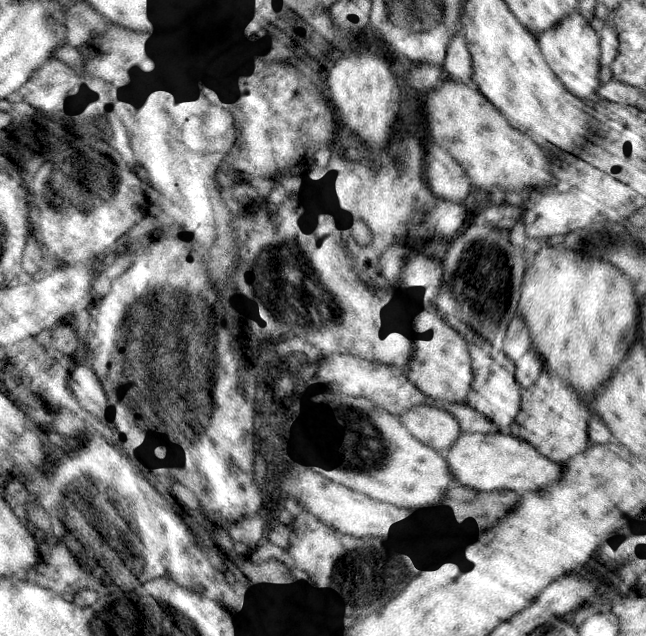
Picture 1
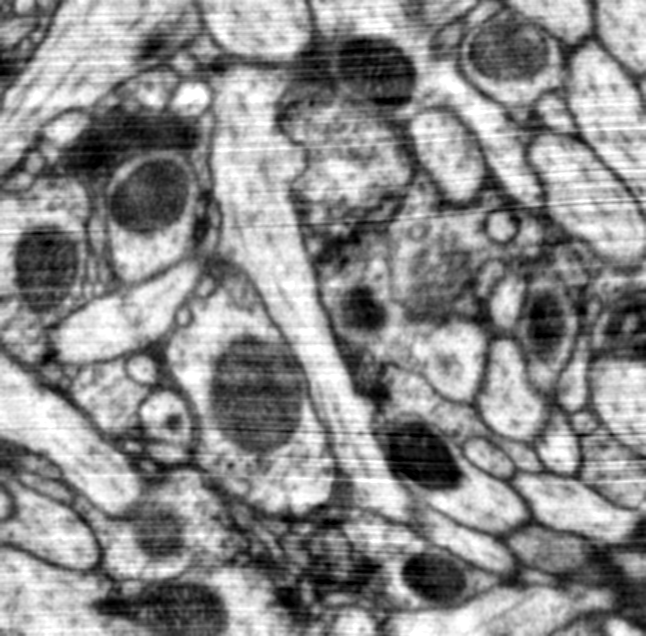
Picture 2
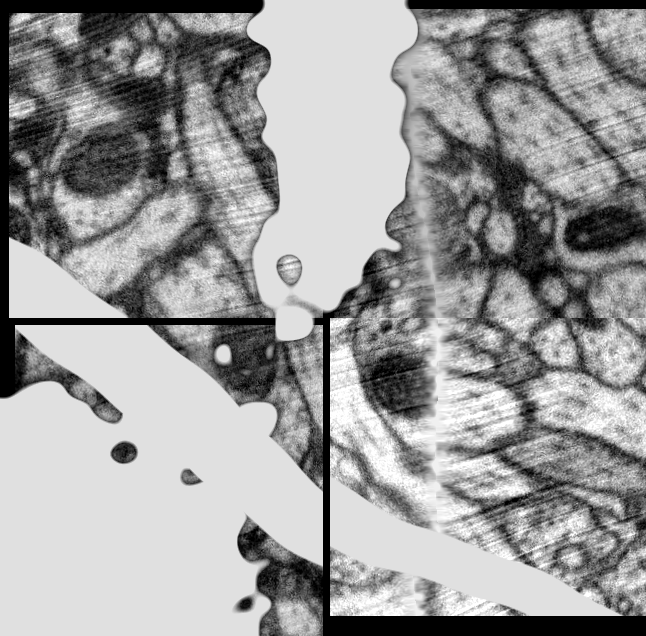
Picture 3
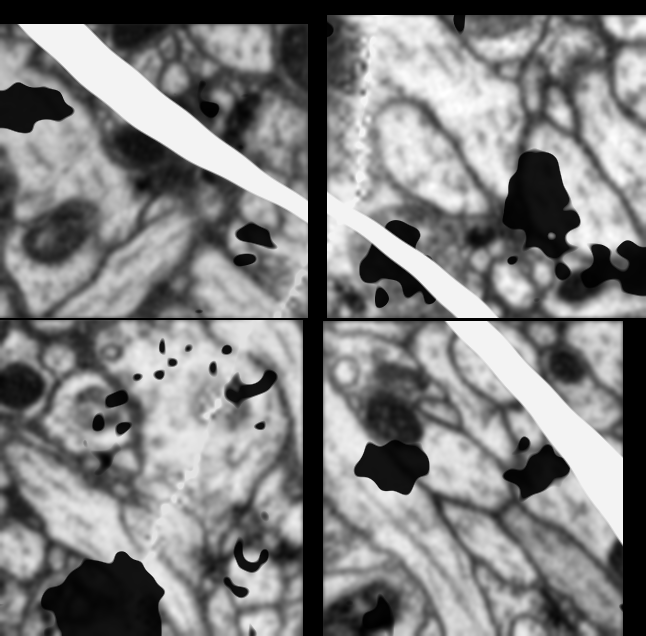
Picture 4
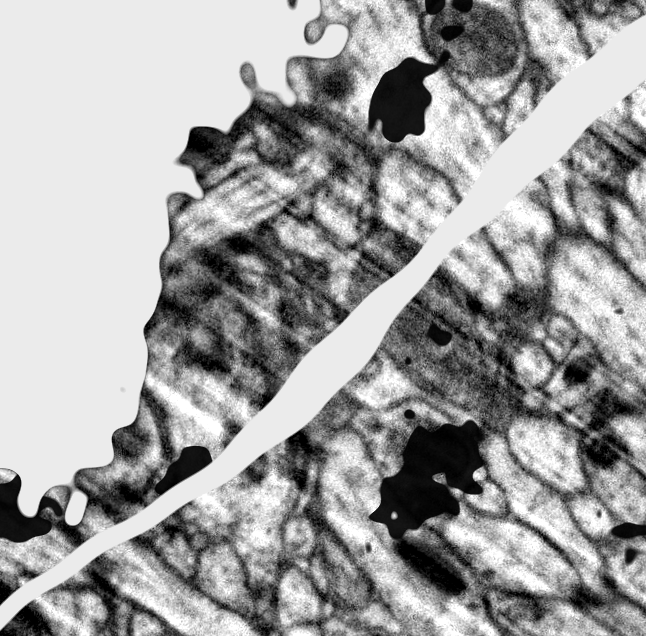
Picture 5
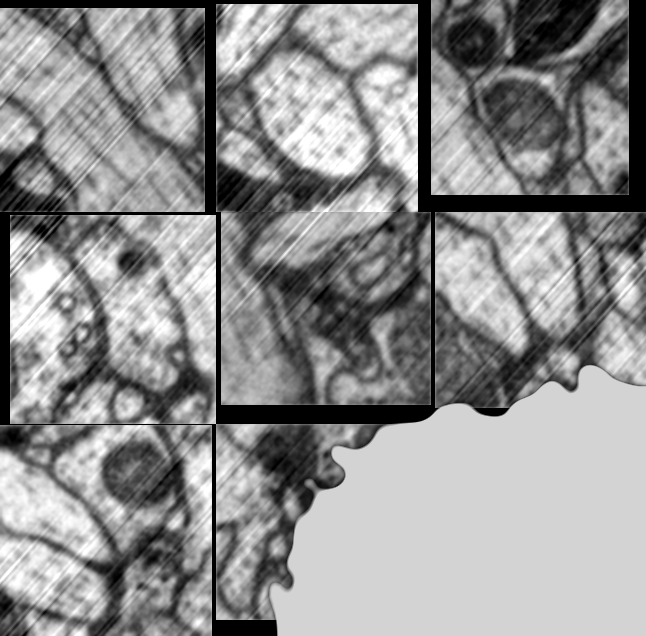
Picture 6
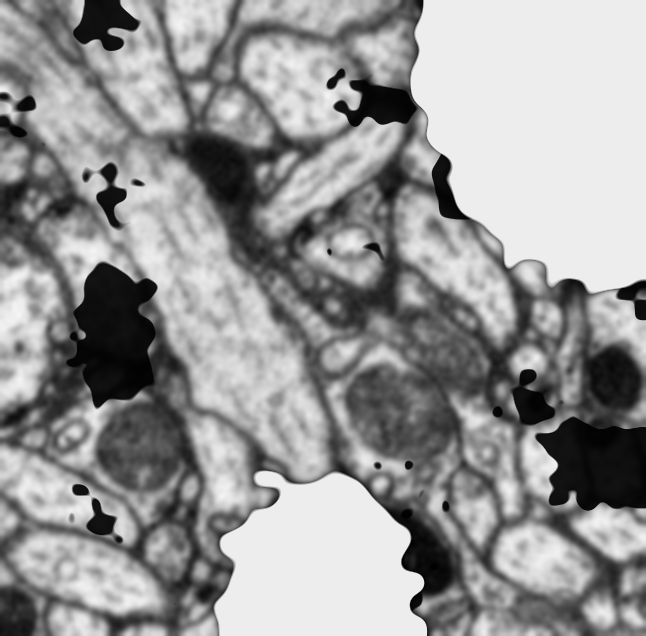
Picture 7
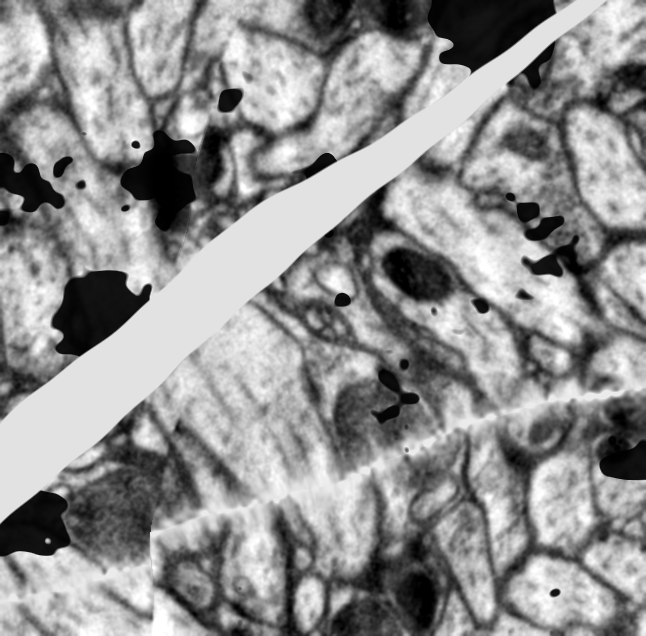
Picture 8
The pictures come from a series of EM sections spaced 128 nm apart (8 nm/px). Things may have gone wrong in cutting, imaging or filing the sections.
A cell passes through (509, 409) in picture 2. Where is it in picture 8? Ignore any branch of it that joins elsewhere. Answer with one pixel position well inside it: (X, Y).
(558, 497)

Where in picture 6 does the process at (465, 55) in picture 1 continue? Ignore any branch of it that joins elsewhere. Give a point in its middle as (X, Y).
(629, 293)

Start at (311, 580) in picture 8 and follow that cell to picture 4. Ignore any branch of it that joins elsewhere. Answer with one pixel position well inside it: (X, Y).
(251, 577)

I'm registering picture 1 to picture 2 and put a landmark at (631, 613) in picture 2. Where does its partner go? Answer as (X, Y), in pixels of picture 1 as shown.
(605, 557)

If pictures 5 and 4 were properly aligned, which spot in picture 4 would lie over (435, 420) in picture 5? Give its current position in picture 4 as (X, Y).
(386, 346)

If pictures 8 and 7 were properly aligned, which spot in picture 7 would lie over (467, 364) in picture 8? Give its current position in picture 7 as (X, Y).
(478, 334)

